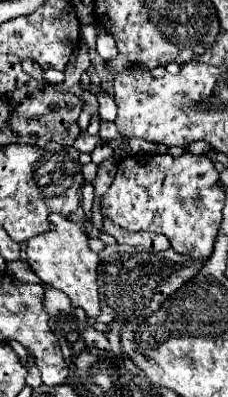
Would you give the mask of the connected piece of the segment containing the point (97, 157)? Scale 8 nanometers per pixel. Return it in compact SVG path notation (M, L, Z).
M98 143L98 147L92 151L92 161L94 163L102 163L106 159L112 159L114 157L114 151L108 145Z

